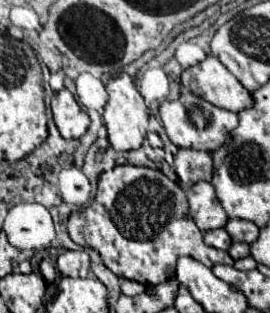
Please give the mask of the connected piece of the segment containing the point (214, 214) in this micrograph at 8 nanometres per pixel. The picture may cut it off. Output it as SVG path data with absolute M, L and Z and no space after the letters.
M197 182L189 190L187 200L189 200L189 214L201 232L213 230L213 228L223 228L227 224L229 218L223 210L221 202L217 200L213 184Z

